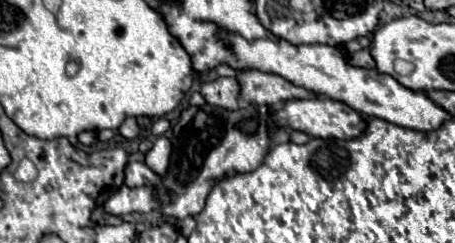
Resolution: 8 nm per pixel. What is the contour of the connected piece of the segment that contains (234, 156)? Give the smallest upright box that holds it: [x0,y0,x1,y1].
[125,104,275,218]

